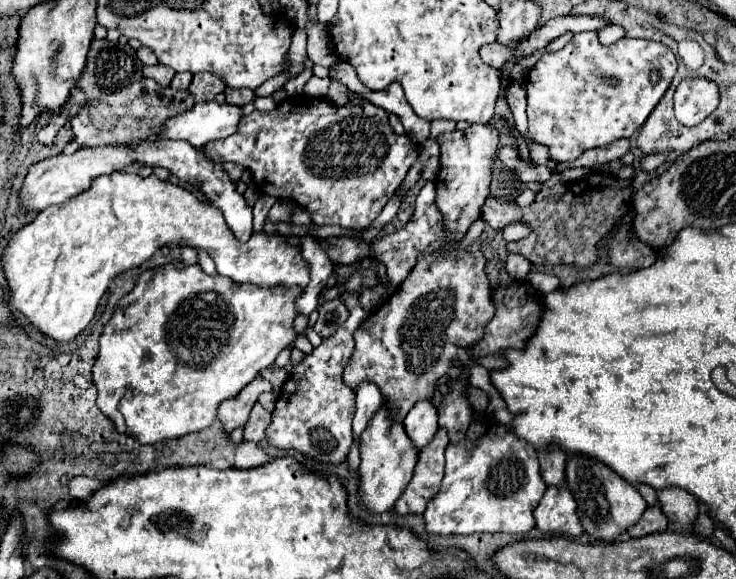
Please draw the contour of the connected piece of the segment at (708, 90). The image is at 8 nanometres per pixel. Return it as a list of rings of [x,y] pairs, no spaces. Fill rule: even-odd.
[[[683,80],[675,92],[675,118],[683,126],[703,122],[719,104],[719,90],[709,80]]]

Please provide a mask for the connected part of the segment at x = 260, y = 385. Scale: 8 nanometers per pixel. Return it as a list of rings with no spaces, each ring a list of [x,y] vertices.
[[[257,378],[251,384],[247,384],[247,388],[243,388],[235,398],[229,398],[229,400],[219,404],[217,418],[219,418],[221,426],[223,426],[223,434],[229,436],[235,428],[245,426],[245,422],[249,418],[249,412],[251,412],[251,406],[257,402],[257,396],[264,391],[279,394],[279,391],[274,389],[271,382]]]

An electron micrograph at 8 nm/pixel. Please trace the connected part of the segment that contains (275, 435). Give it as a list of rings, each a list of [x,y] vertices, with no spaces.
[[[343,290],[343,300],[349,310],[347,322],[333,336],[323,340],[321,346],[307,354],[305,360],[295,366],[293,376],[285,382],[273,410],[273,420],[267,428],[267,440],[271,446],[307,454],[319,464],[339,466],[347,460],[355,440],[351,430],[355,394],[343,384],[343,370],[353,354],[353,332],[367,316],[357,298],[359,292],[349,294]]]

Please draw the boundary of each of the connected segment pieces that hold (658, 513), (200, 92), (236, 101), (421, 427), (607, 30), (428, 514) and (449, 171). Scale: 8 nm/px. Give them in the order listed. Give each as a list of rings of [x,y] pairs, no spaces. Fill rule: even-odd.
[[[653,506],[653,508],[647,508],[645,510],[643,518],[635,526],[631,526],[627,530],[627,534],[631,538],[641,538],[641,536],[647,536],[651,532],[665,532],[667,530],[667,524],[669,522],[667,522],[663,510],[659,506]]]
[[[209,72],[195,74],[193,82],[189,86],[189,94],[195,96],[195,102],[211,102],[223,90],[225,90],[223,80],[219,76],[209,74]]]
[[[227,88],[227,90],[225,90],[225,96],[227,96],[227,102],[229,102],[229,104],[239,106],[239,108],[243,108],[245,104],[249,104],[249,102],[255,98],[253,90],[247,90],[247,88],[239,88],[239,90]]]
[[[429,400],[417,402],[409,410],[407,418],[403,420],[403,426],[405,426],[405,432],[407,432],[409,440],[413,442],[413,446],[417,450],[421,450],[423,446],[427,446],[433,440],[435,432],[439,430],[435,406]]]
[[[605,26],[605,28],[601,28],[597,34],[599,34],[599,40],[601,40],[605,46],[611,46],[611,44],[615,44],[621,36],[625,36],[621,26]]]
[[[485,418],[471,424],[465,440],[447,446],[445,460],[443,486],[423,514],[427,534],[527,534],[535,526],[533,510],[547,488],[541,480],[537,450],[529,442],[515,438],[497,420]]]
[[[495,116],[497,122],[485,126],[469,126],[467,130],[455,130],[441,134],[437,138],[441,146],[441,170],[435,180],[437,184],[437,206],[443,212],[445,228],[453,232],[449,248],[455,246],[473,220],[479,218],[479,210],[489,196],[489,184],[493,180],[493,170],[499,150],[499,124],[501,116]]]

